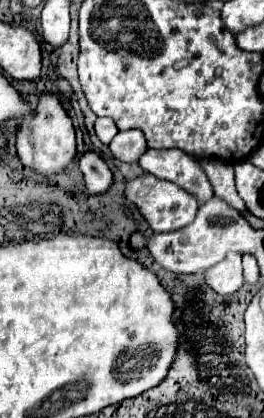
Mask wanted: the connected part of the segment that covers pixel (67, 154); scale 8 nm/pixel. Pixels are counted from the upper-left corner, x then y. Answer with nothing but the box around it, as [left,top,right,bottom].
[16,92,76,176]

